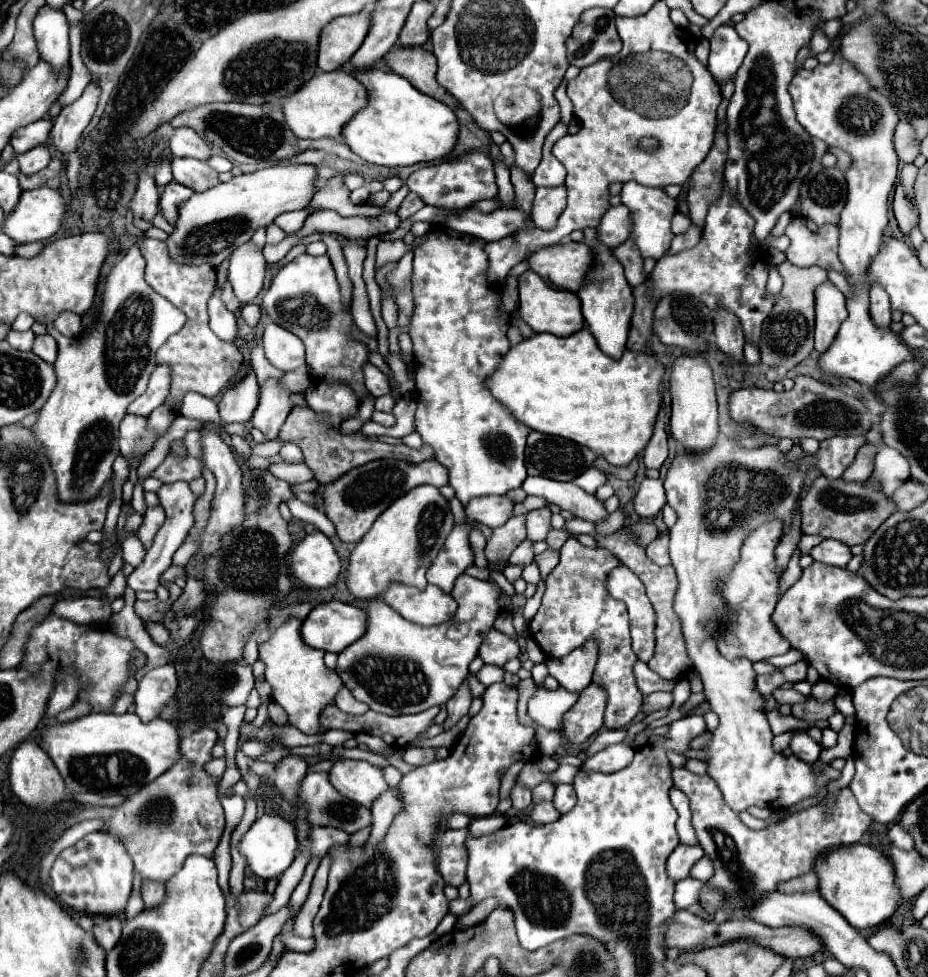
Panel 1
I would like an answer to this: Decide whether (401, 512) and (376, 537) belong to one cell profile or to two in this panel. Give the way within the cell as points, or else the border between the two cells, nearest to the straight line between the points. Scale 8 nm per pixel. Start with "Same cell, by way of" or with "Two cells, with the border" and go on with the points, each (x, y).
Same cell, by way of (391, 525)

